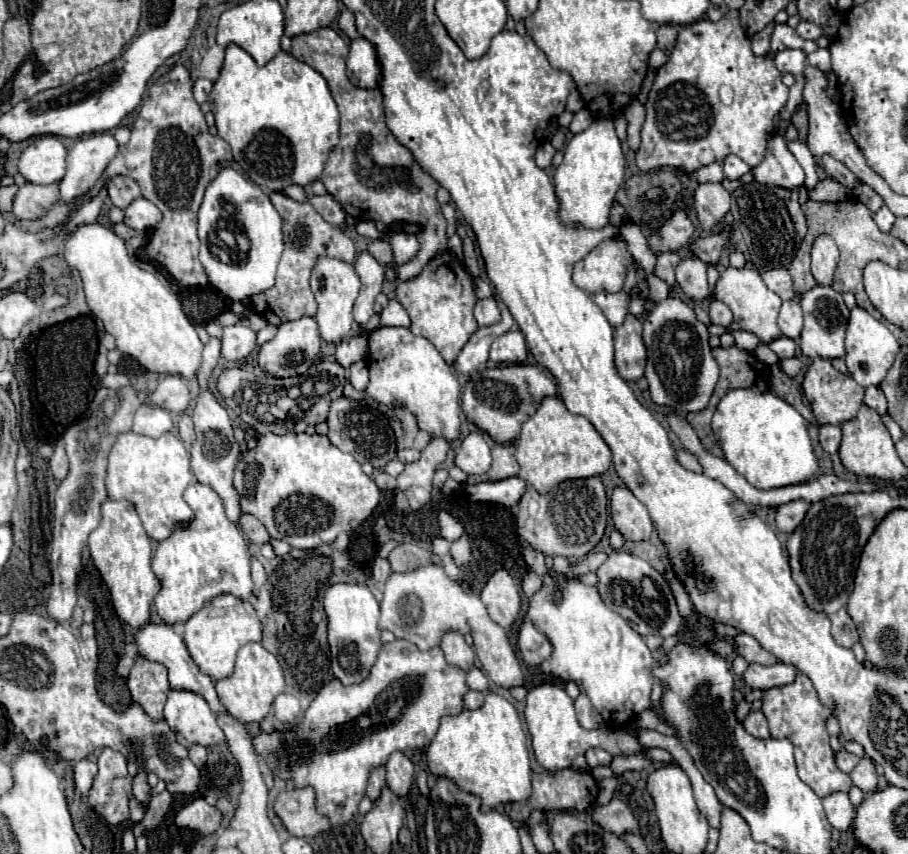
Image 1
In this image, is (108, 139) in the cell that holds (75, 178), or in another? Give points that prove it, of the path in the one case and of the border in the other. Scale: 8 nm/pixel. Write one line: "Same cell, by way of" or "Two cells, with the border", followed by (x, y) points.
Same cell, by way of (92, 159)

